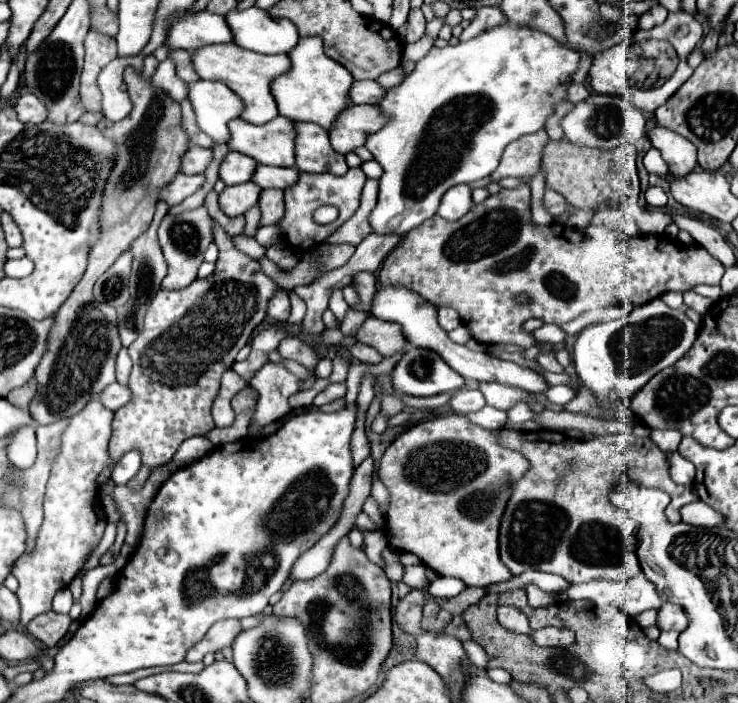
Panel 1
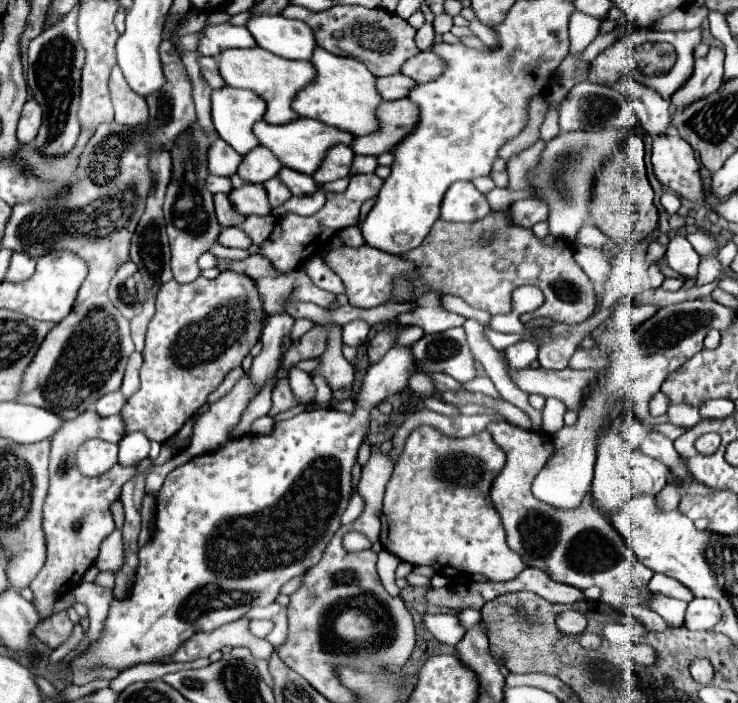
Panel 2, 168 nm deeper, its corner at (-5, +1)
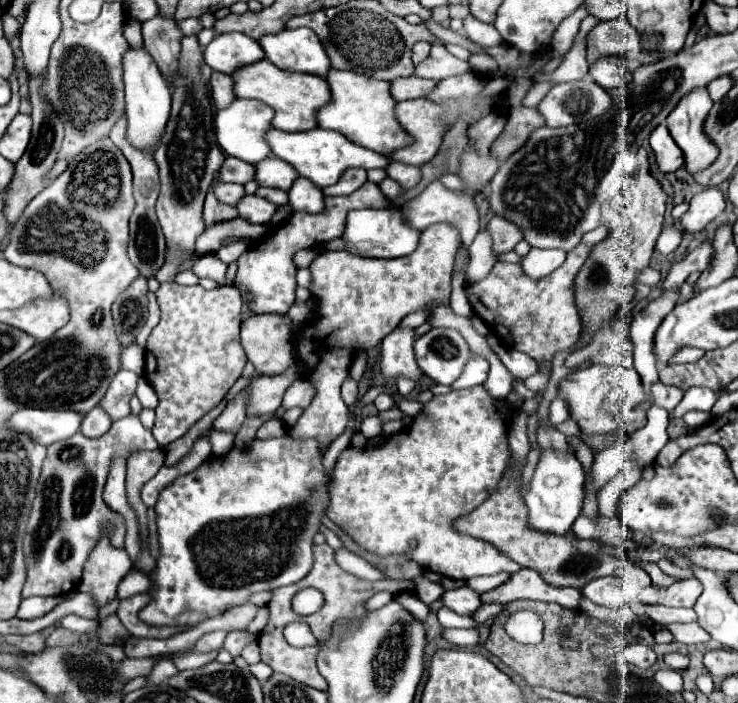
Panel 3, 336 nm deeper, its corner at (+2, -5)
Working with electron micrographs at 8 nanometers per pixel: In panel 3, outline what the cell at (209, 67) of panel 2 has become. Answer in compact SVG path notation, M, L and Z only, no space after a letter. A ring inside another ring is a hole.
M213 72L211 74L211 80L209 80L209 86L211 86L211 96L213 96L213 102L215 102L217 108L227 106L229 102L235 100L233 82L231 82L231 76L229 74Z

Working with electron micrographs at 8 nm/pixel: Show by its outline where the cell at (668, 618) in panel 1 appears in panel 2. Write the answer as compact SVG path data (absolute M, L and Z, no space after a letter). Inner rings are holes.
M694 598L688 604L684 626L688 630L710 630L722 620L722 608L712 598Z

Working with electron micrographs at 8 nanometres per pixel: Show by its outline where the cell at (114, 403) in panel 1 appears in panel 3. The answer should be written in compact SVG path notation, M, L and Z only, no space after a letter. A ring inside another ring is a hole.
M95 406L91 412L87 412L83 416L81 422L81 432L89 438L99 438L101 434L105 434L111 426L111 418L105 410L101 410L101 406Z

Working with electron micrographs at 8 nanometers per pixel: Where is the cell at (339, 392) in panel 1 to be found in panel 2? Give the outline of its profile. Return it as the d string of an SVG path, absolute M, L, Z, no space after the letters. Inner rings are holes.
M297 367L289 370L289 384L297 401L301 404L312 402L316 388L310 375Z

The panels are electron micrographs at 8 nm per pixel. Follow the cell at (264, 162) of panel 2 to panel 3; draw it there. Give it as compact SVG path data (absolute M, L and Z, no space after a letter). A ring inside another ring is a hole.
M267 156L265 160L255 164L255 182L259 186L269 186L269 188L281 188L281 190L289 190L289 184L293 184L293 178L299 178L299 174L295 174L295 170L275 158L275 156Z

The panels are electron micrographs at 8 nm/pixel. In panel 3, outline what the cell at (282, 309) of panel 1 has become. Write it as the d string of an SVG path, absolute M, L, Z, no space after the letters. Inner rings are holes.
M241 390L229 404L227 408L221 412L221 416L213 422L213 428L215 430L231 430L231 432L237 432L239 426L243 424L245 420L245 406L247 406L249 398L247 398L247 392Z

